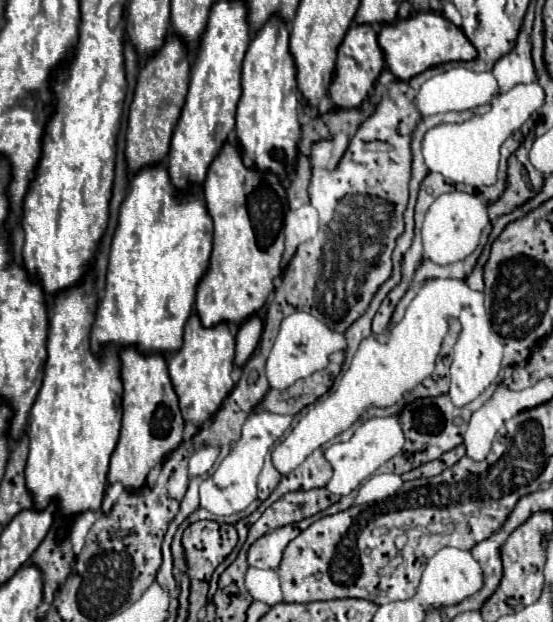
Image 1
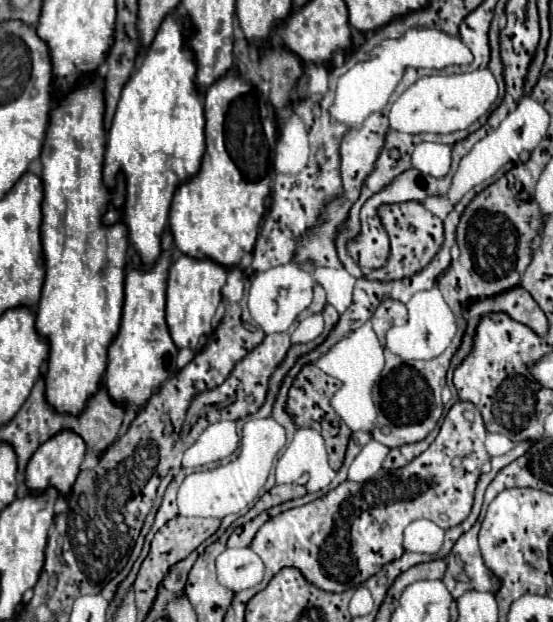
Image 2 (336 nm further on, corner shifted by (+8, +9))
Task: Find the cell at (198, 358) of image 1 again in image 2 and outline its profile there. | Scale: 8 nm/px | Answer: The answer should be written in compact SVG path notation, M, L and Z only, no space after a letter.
M180 255L168 271L168 293L166 293L166 323L178 349L198 349L202 337L212 333L212 317L222 301L222 287L226 285L226 269L210 259L194 259Z

